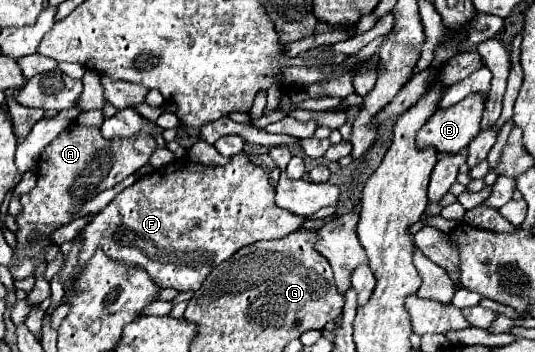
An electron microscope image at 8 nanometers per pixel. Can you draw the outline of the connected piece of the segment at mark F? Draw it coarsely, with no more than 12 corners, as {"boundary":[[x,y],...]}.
{"boundary":[[178,158],[84,228],[162,288],[198,290],[242,246],[284,238],[268,170]]}

